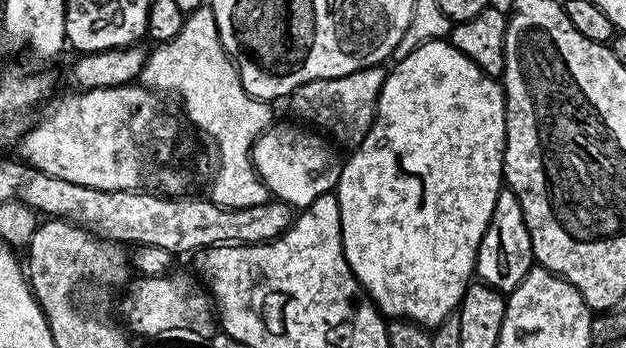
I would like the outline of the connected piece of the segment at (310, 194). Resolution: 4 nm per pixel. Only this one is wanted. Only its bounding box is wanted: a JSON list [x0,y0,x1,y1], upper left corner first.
[252,124,342,208]

